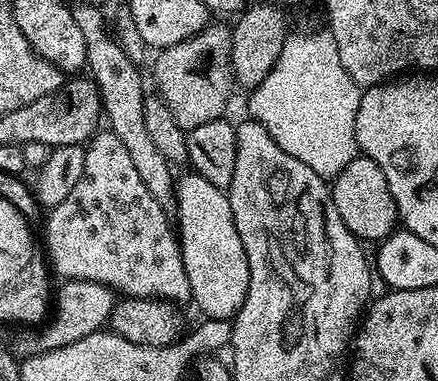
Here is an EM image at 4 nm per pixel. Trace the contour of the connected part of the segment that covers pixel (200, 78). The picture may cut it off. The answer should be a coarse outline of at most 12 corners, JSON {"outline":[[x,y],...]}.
{"outline":[[231,28],[157,52],[154,83],[187,132],[227,114]]}

